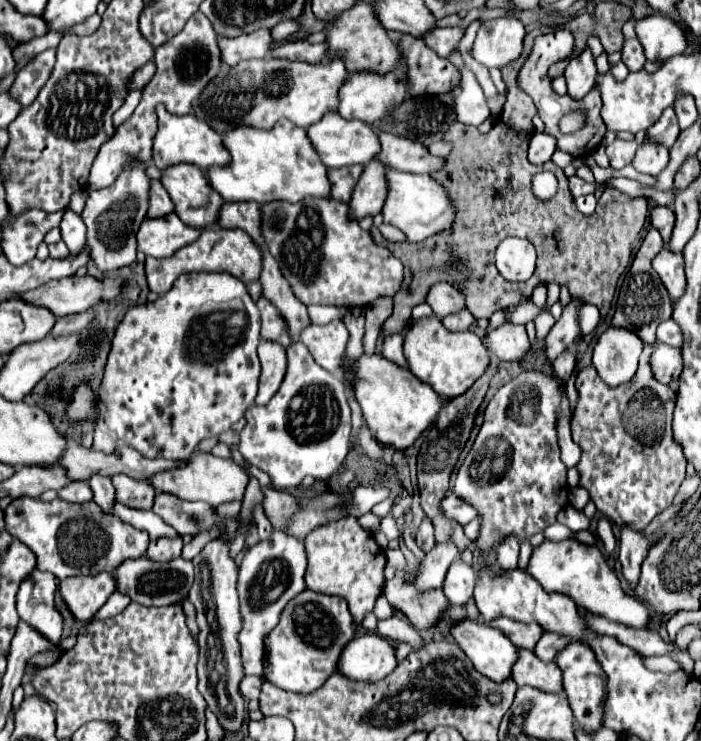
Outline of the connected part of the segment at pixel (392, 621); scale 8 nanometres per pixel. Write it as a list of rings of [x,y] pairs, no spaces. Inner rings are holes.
[[[399,616],[379,620],[377,632],[379,632],[379,636],[393,640],[393,642],[409,642],[413,646],[413,650],[419,650],[423,646],[419,632],[411,624],[407,624],[405,620],[401,620]]]

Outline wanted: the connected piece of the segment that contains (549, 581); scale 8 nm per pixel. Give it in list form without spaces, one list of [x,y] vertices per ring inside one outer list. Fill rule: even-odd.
[[[573,538],[561,542],[543,542],[539,548],[533,550],[527,572],[549,592],[561,592],[571,596],[581,608],[595,616],[605,616],[617,624],[625,624],[631,628],[649,628],[653,624],[653,614],[649,608],[633,598],[627,596],[621,588],[621,582],[613,568],[607,564],[605,556],[597,546],[581,544]]]

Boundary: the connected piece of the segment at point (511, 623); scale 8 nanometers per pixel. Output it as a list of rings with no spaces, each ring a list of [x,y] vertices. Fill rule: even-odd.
[[[503,618],[491,620],[489,626],[499,628],[505,636],[509,636],[509,640],[511,640],[515,646],[527,648],[527,650],[531,650],[531,648],[537,644],[539,636],[543,634],[543,630],[539,628],[539,624],[519,624],[519,622],[515,622],[515,620],[503,620]]]

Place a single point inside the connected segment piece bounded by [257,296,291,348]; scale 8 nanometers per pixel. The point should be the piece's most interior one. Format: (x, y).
(273, 327)

